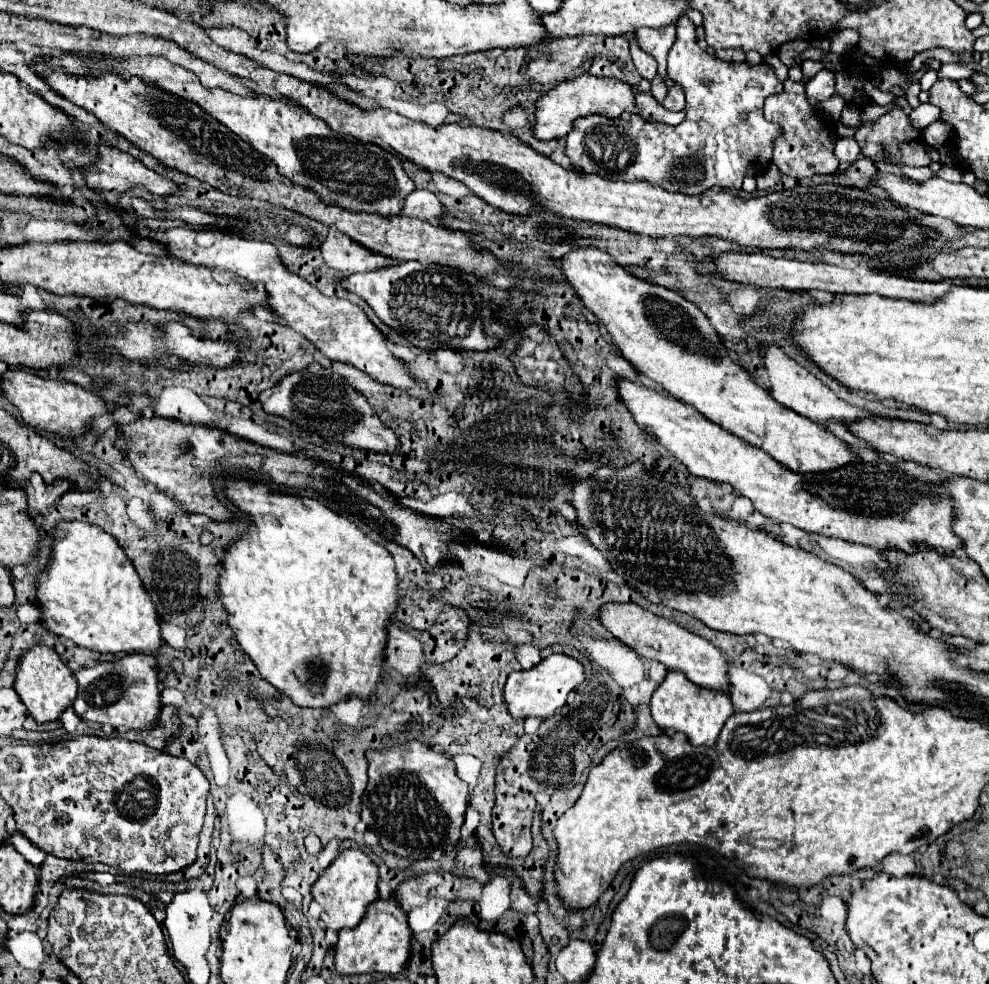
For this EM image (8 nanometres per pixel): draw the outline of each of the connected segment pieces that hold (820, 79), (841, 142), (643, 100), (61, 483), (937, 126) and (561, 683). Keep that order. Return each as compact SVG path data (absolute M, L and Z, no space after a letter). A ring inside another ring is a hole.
M821 70L813 80L809 80L805 90L809 98L815 98L819 102L829 100L835 94L835 74L829 70Z
M839 138L835 146L835 156L839 162L855 162L861 154L861 148L857 148L857 140L853 138Z
M635 92L635 100L639 106L639 116L645 120L659 120L665 124L679 124L685 118L685 112L667 112L651 92Z
M31 476L25 488L27 492L27 512L29 516L41 516L59 496L63 496L71 488L69 480L55 480L53 484L45 484L41 476Z
M937 120L923 130L925 141L933 148L950 143L953 131L949 124Z
M551 654L543 658L535 668L527 672L513 672L505 684L505 700L513 718L549 718L561 706L565 706L569 692L573 692L585 680L583 664L567 654Z

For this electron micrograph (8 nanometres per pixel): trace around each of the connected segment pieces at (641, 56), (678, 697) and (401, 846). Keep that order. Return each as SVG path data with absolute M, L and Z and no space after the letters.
M631 38L631 42L629 42L629 50L631 50L631 58L633 58L633 64L635 64L637 72L643 78L653 80L655 74L657 74L657 62L653 60L653 56L649 56L647 52L643 52L641 46L635 42L635 38Z
M669 670L665 680L653 692L651 714L653 714L653 720L661 728L663 726L673 726L679 732L685 732L689 736L691 744L695 744L695 746L713 746L719 738L719 732L721 732L725 720L733 714L733 706L731 706L729 694L695 686L693 682L689 682L685 678L683 672Z
M411 740L385 750L367 750L369 784L363 792L361 820L373 830L381 846L401 858L429 858L435 850L445 850L461 840L461 826L465 820L465 808L469 802L467 784L457 778L455 764L449 756L433 752L423 742Z

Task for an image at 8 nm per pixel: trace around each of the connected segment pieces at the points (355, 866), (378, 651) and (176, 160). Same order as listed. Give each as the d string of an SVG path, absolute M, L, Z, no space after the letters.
M343 850L315 880L313 884L313 900L321 906L321 920L327 928L339 932L341 928L355 928L359 920L365 916L367 906L379 898L377 892L379 870L371 862L367 854L361 850Z
M227 472L225 474L225 498L231 500L237 506L237 510L243 516L247 516L247 520L251 522L251 526L247 526L241 532L241 536L225 550L225 560L221 562L221 574L217 578L217 594L219 594L219 600L221 600L223 608L227 610L227 616L229 616L227 622L233 628L239 646L255 662L255 666L261 672L261 676L269 684L273 684L277 690L287 694L297 706L303 706L303 708L327 708L327 706L333 706L333 704L337 704L339 700L343 700L347 696L359 696L359 698L367 700L375 692L377 682L381 680L383 660L385 660L383 652L385 652L385 644L387 644L387 628L385 628L385 624L393 618L393 614L397 610L397 602L399 602L395 562L393 562L391 554L381 544L373 542L349 518L345 518L339 512L327 508L323 502L319 502L315 498L307 498L307 496L273 494L271 490L272 488L267 481L239 472Z
M49 68L47 72L43 72L43 78L57 94L95 114L107 128L115 130L117 134L133 142L137 148L157 158L165 168L203 180L219 192L257 198L273 206L299 212L325 226L333 226L351 240L363 244L365 248L371 248L373 252L385 254L395 260L417 260L421 264L459 268L467 274L489 280L503 290L511 290L515 286L515 276L507 272L493 254L479 254L477 250L473 250L467 234L433 226L419 218L377 216L377 212L349 212L347 208L341 208L337 204L327 204L321 200L321 196L317 196L317 192L309 192L309 188L301 188L299 184L293 184L291 180L281 176L269 158L261 156L253 146L239 140L229 128L203 112L197 104L171 96L155 86L151 88L139 78L123 80L113 72L105 72L99 78L85 78L69 76L63 70Z

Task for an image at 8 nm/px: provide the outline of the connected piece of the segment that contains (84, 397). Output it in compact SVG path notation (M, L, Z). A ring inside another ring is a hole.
M9 370L1 376L1 396L19 408L21 420L25 424L37 430L53 432L53 434L65 432L71 436L81 436L87 432L93 416L107 412L105 402L91 390L85 390L71 382L57 382L51 378L41 378L25 370Z

